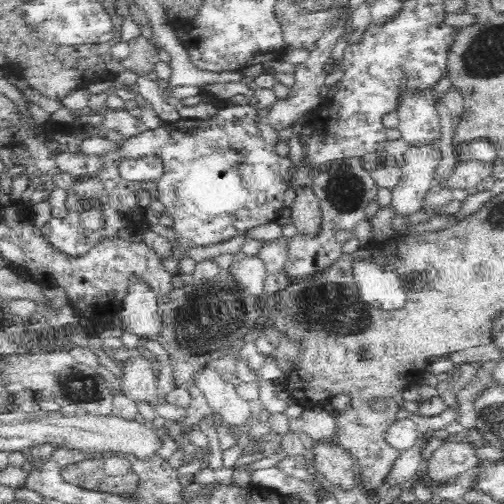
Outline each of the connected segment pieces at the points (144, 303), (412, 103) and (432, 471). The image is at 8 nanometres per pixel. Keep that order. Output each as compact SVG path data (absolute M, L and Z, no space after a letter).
M133 279L122 302L117 318L122 322L121 328L124 328L124 332L135 334L148 342L158 342L162 334L162 319L158 314L156 295L150 287Z
M404 92L402 94L402 102L397 108L399 116L398 131L402 134L402 139L413 148L432 147L438 145L440 139L440 117L434 105L427 99L426 92Z
M444 441L427 460L427 474L437 485L452 482L458 474L482 463L476 455L476 446L471 442Z

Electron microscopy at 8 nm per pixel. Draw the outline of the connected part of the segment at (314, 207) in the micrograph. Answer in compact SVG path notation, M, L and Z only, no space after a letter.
M311 186L296 190L291 206L291 222L297 232L306 238L316 238L322 232L322 218L319 200L314 196Z

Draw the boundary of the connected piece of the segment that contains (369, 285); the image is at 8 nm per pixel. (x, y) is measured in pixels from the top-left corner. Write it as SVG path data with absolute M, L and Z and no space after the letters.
M360 260L352 268L358 297L363 303L381 311L393 311L404 306L406 293L396 273L368 260Z

